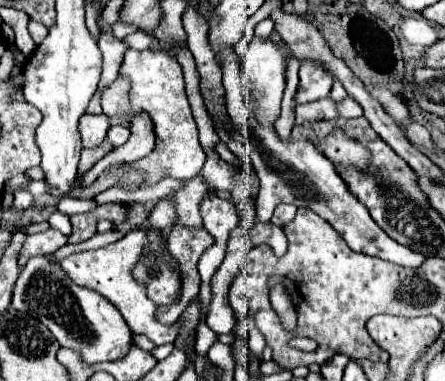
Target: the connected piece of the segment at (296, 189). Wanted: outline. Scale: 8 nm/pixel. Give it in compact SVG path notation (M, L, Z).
M250 111L250 129L242 129L248 145L248 159L256 169L260 179L260 193L256 197L256 215L262 223L268 223L276 205L292 203L296 207L308 207L314 213L322 215L348 243L348 247L356 253L372 255L386 259L396 265L416 267L422 265L424 257L414 253L412 249L396 243L394 239L386 237L386 233L374 223L368 209L358 201L358 197L348 189L344 179L336 173L334 165L322 157L308 139L282 139L270 123L260 121L254 111Z

